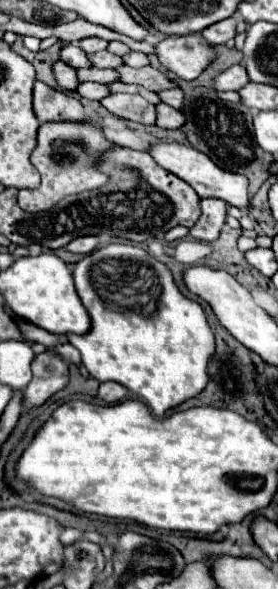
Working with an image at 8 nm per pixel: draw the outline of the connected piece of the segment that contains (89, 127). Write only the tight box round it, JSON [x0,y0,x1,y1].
[18,121,116,213]

